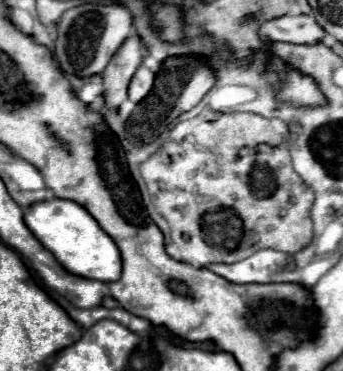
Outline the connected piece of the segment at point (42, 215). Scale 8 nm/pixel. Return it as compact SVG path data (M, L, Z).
M65 199L41 201L25 213L25 223L41 245L49 249L69 273L103 283L113 283L121 277L121 253L117 245L81 205Z

